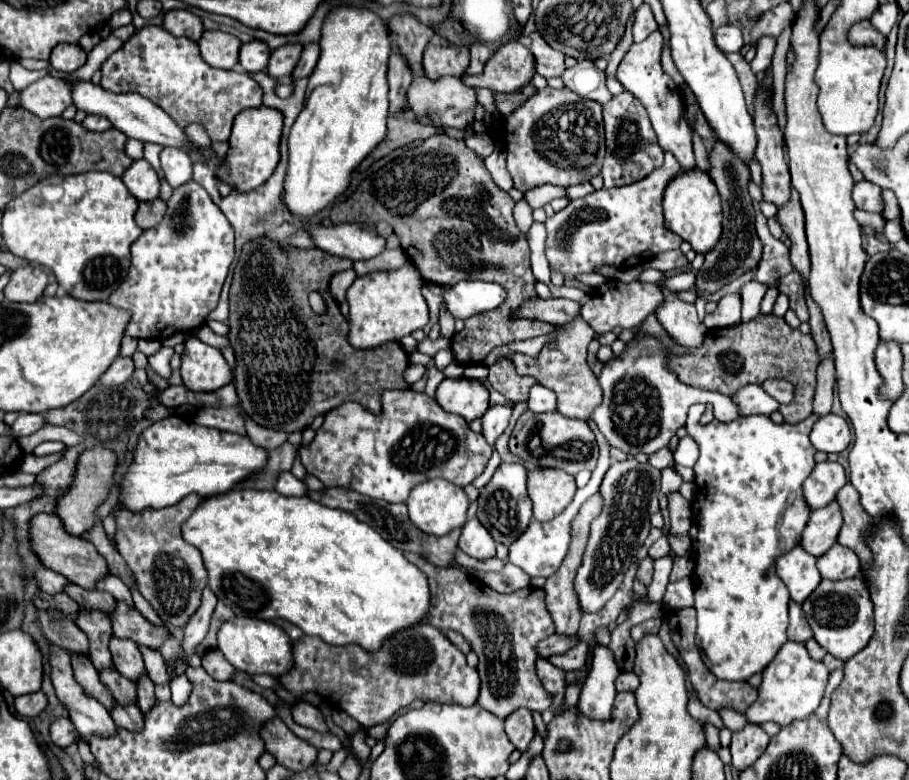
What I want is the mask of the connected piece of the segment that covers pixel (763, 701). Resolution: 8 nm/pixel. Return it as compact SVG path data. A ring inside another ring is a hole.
M788 640L766 668L766 676L762 678L762 684L758 688L758 700L746 712L748 722L762 724L762 722L774 720L780 726L786 726L792 720L806 718L818 708L826 690L828 674L830 670L824 666L824 662L812 660L802 642Z

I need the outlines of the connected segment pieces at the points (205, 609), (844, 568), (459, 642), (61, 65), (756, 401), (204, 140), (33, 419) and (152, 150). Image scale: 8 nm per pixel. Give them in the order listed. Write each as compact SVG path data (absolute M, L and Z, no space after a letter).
M206 588L204 594L202 594L202 604L200 604L198 612L184 626L184 640L182 640L184 662L190 660L190 656L196 652L198 644L204 640L204 636L208 632L208 626L210 626L210 616L214 612L214 606L216 606L216 596L210 588Z
M834 544L824 556L818 558L818 570L822 574L822 578L828 580L844 580L844 578L854 578L856 574L860 574L860 560L858 556L842 546L842 544Z
M448 630L448 632L446 632L446 638L448 638L460 652L464 652L464 654L468 654L468 652L472 650L470 644L464 640L464 636L458 634L458 632L454 632L454 630Z
M58 44L52 50L50 64L62 72L74 72L86 62L86 52L78 44Z
M748 384L730 398L738 406L740 416L752 416L752 414L770 416L780 406L772 396L766 394L766 390L760 384Z
M190 124L190 126L186 126L184 130L186 130L186 134L188 134L188 138L190 138L190 142L192 142L194 146L206 148L206 146L212 144L210 136L204 132L204 128L202 128L200 124Z
M20 414L18 420L12 424L12 434L16 438L22 436L30 436L32 432L36 432L40 426L44 426L44 418L40 414Z
M145 142L144 143L144 159L146 159L158 172L158 176L160 176L160 180L164 180L164 172L162 172L162 168L160 165L159 155L164 147L158 144L152 144Z

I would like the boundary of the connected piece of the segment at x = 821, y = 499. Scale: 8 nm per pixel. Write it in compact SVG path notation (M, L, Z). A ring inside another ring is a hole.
M820 462L814 466L810 476L802 484L804 500L810 506L810 510L824 508L834 500L836 492L844 484L846 484L846 474L838 462Z

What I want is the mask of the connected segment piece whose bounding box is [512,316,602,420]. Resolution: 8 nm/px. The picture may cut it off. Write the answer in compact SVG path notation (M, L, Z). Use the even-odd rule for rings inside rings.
M576 316L576 320L572 320L564 326L554 326L554 330L556 330L554 340L548 346L544 346L538 356L514 354L512 362L520 376L536 378L536 382L540 382L542 386L556 392L556 408L560 414L588 420L592 410L602 400L602 388L598 386L596 376L592 374L592 370L586 364L588 344L594 340L594 332L580 316Z

